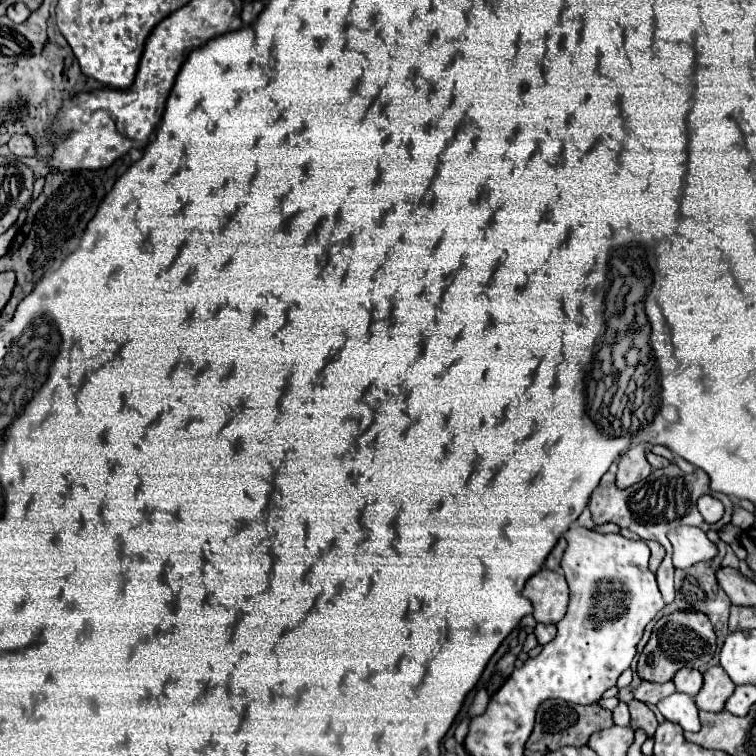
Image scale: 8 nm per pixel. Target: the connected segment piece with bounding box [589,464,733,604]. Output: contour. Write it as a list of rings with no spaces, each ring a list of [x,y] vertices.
[[[671,464],[667,468],[661,470],[653,470],[645,480],[629,486],[629,488],[617,488],[615,486],[615,474],[609,470],[601,484],[595,488],[595,492],[591,494],[589,500],[589,510],[591,516],[597,524],[605,524],[605,522],[615,522],[621,528],[629,528],[631,532],[639,534],[643,540],[657,540],[665,550],[665,562],[659,566],[657,570],[657,584],[659,584],[659,592],[665,600],[665,604],[671,604],[675,598],[673,592],[673,568],[671,568],[671,546],[667,540],[667,532],[671,530],[671,524],[679,526],[679,524],[691,524],[691,526],[699,526],[701,530],[721,530],[725,524],[731,522],[731,508],[733,502],[729,500],[729,496],[717,492],[715,498],[719,498],[725,506],[725,514],[717,524],[707,524],[699,510],[697,510],[697,498],[703,494],[713,494],[713,490],[709,488],[709,476],[703,470],[695,470],[693,474],[685,474],[677,464]]]

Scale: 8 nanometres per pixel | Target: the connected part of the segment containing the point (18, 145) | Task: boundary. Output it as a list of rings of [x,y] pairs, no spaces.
[[[13,134],[11,140],[7,142],[9,150],[19,156],[19,158],[25,158],[25,156],[35,156],[37,154],[37,148],[35,148],[35,140],[33,136],[29,134]]]

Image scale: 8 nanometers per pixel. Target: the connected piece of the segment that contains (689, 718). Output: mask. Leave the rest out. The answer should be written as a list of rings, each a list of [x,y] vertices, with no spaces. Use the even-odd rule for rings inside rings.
[[[675,692],[657,704],[659,712],[665,720],[679,724],[683,730],[699,730],[699,718],[697,718],[697,706],[689,694]]]

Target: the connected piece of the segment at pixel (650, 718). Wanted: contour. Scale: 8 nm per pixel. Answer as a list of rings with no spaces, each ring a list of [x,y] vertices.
[[[629,700],[629,712],[631,712],[631,728],[643,728],[647,736],[655,734],[657,720],[655,714],[647,708],[647,704],[639,700]]]

